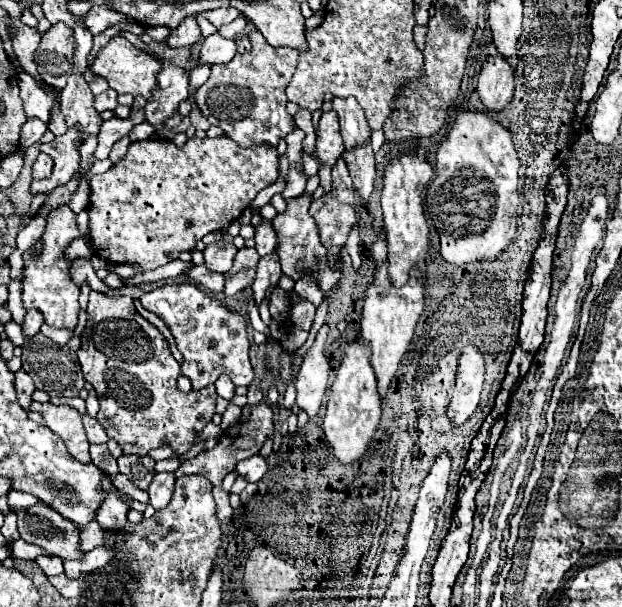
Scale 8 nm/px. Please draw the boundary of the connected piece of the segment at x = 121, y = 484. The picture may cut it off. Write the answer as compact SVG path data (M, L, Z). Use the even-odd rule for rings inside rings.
M116 474L116 476L112 476L110 480L112 480L112 484L116 486L116 490L120 490L122 494L128 494L128 496L132 496L132 498L138 500L138 502L148 504L148 492L140 490L140 488L138 488L134 482L130 482L124 474Z

